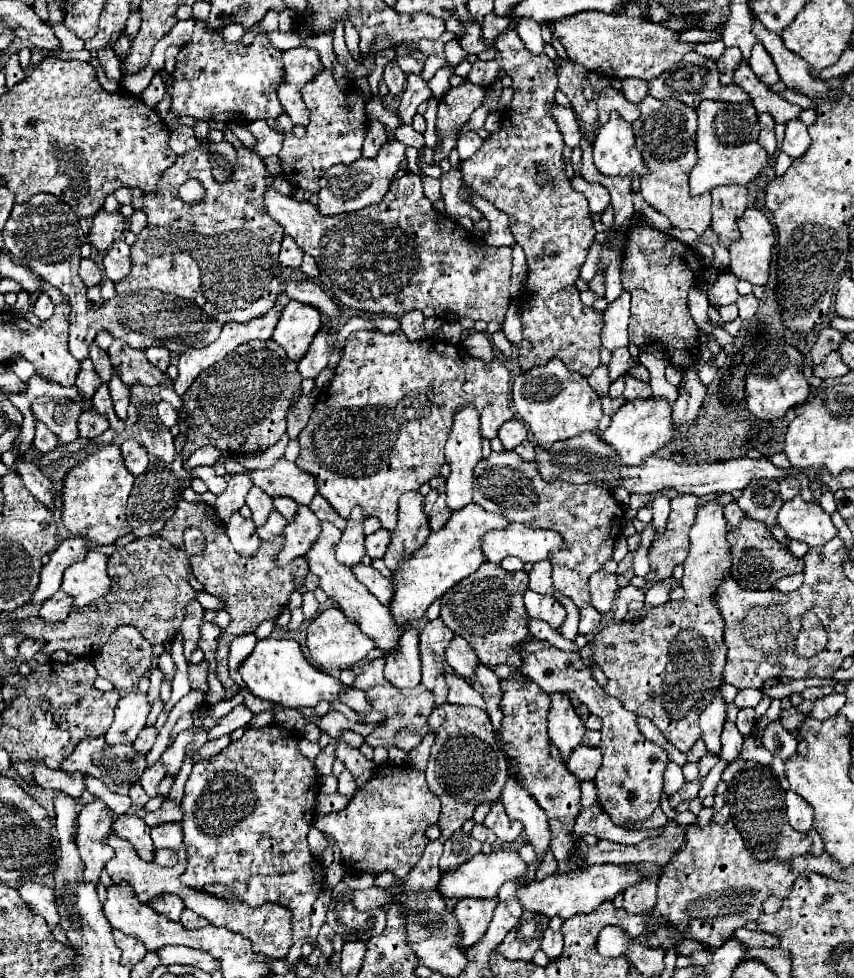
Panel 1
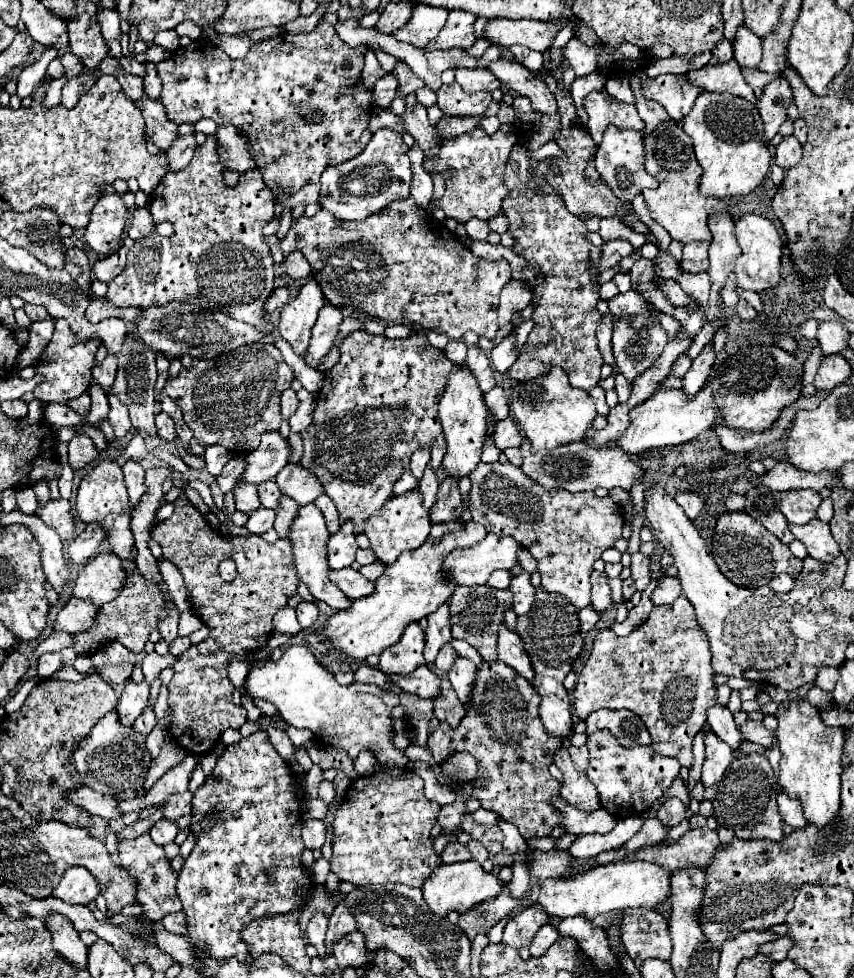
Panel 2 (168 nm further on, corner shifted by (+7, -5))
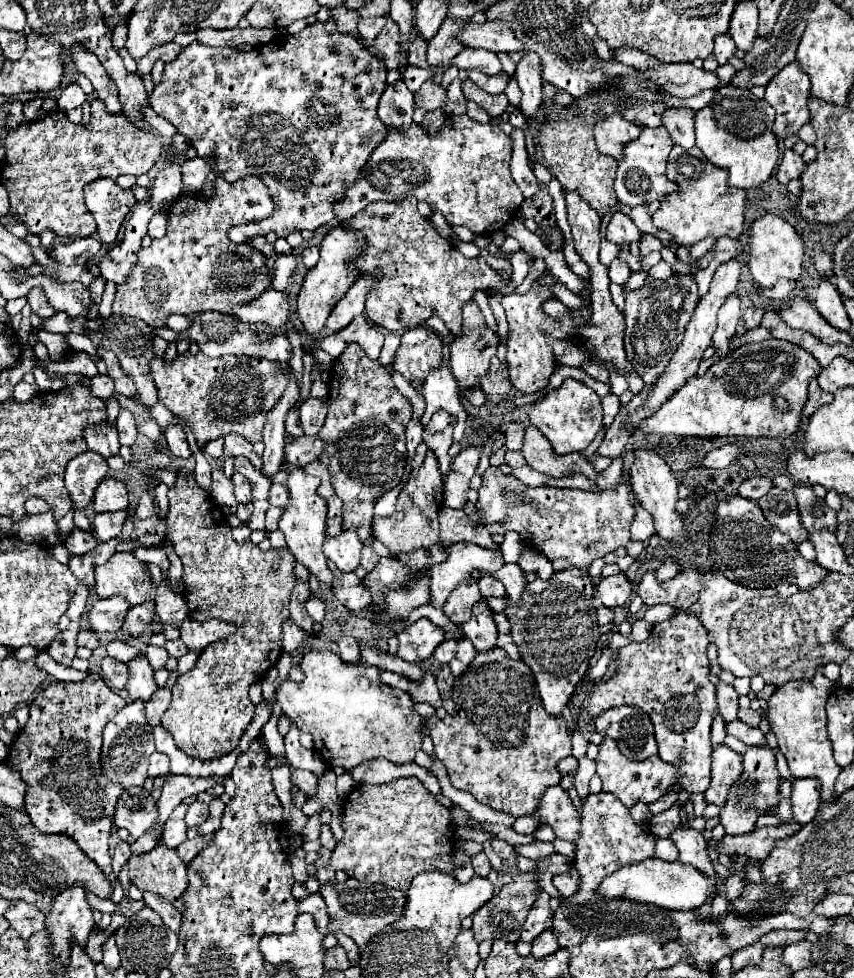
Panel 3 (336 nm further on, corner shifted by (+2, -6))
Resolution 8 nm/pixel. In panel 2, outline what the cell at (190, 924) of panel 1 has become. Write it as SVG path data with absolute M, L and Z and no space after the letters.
M176 912L170 916L164 916L162 920L166 920L166 930L172 934L186 934L186 916L184 912Z

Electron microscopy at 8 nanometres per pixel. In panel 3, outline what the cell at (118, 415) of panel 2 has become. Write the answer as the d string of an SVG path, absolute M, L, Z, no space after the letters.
M121 409L119 417L117 417L117 431L119 431L119 441L121 445L133 445L137 439L137 423L135 417L131 415L131 411Z

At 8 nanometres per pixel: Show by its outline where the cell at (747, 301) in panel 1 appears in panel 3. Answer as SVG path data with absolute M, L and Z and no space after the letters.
M749 307L749 309L743 313L745 327L747 327L747 329L755 329L755 327L759 327L763 313L765 313L765 309L759 309L759 307Z

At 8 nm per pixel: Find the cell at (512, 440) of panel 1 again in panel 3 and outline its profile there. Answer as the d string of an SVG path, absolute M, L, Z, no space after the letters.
M517 421L509 423L505 429L505 449L513 449L513 451L521 449L523 437L525 437L525 427Z

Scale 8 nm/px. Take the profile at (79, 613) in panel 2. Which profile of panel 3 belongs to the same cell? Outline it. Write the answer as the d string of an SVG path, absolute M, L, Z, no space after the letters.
M123 597L111 599L97 599L89 611L91 631L95 633L111 633L119 631L125 619L125 613L131 605Z

